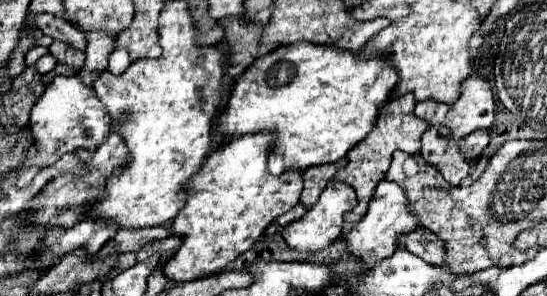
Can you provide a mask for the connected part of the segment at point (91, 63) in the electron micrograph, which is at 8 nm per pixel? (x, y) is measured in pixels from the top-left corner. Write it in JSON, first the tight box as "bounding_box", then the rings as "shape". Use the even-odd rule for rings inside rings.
{"bounding_box":[78,30,116,86],"shape":[[[90,30],[86,38],[86,64],[78,76],[82,76],[82,80],[86,80],[86,84],[92,86],[92,82],[98,78],[98,72],[102,72],[102,68],[108,66],[108,56],[116,48],[116,36],[110,36],[106,30]]]}

